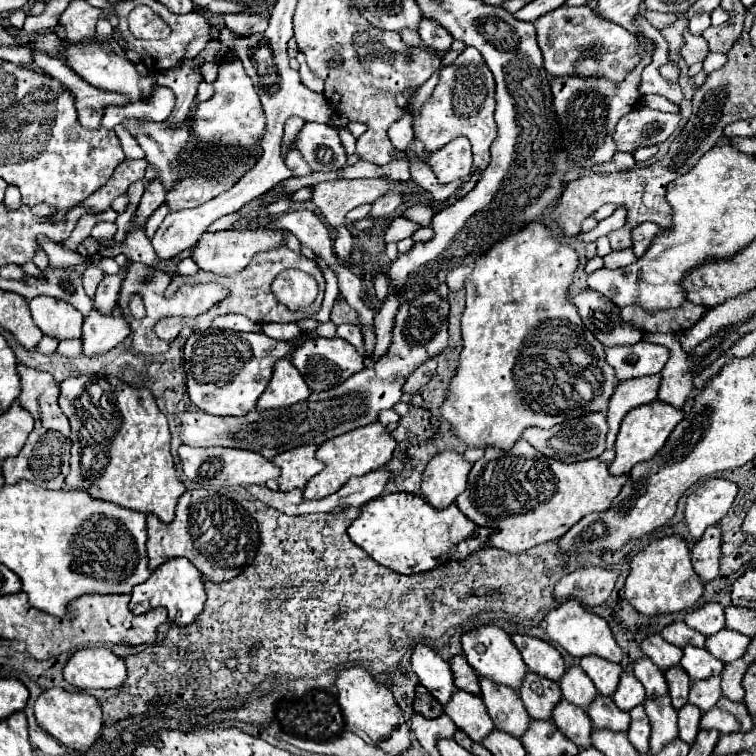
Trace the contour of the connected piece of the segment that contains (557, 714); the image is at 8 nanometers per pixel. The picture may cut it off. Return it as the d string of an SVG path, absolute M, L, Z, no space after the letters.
M566 699L558 701L558 707L554 707L554 715L552 721L556 723L556 727L568 737L572 739L578 747L590 747L590 731L592 731L592 723L586 715L586 711L582 711L580 707L574 707L572 703L568 703Z

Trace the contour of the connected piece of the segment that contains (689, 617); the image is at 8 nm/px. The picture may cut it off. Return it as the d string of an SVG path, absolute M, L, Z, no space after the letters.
M706 603L690 613L686 613L686 625L700 631L702 635L714 635L724 629L724 607L718 603Z

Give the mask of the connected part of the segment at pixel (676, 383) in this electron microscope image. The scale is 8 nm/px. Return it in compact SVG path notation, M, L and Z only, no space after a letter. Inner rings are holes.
M660 333L660 335L646 335L644 339L650 343L660 343L670 351L670 359L662 369L662 387L660 387L658 399L680 409L692 391L694 369L688 363L688 355L680 347L678 335Z

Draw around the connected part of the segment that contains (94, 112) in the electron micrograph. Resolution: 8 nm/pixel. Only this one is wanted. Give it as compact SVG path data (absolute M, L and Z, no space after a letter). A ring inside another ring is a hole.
M32 51L32 59L42 71L50 73L54 79L58 79L64 87L68 87L76 95L78 121L88 129L94 129L101 124L102 109L106 105L128 105L128 101L130 101L124 95L106 93L106 91L90 87L88 83L84 83L82 77L72 73L66 63L58 63L60 61L58 57L50 57L50 55L42 55L38 51Z

